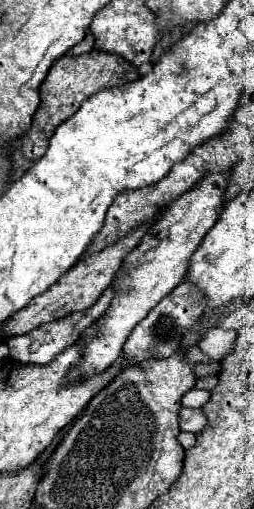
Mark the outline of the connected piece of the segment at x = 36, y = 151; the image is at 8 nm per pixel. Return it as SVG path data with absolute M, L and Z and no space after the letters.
M93 49L91 53L85 53L85 55L69 55L69 53L63 55L61 59L57 59L51 65L49 75L45 77L45 81L41 85L41 105L39 105L37 113L33 115L31 129L19 139L19 149L31 161L41 159L49 147L49 139L55 133L55 129L63 121L67 121L87 97L91 97L93 93L97 93L101 89L137 81L139 77L141 75L139 75L137 67L133 67L129 61L125 61L123 57L119 57L115 53Z

